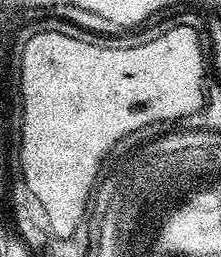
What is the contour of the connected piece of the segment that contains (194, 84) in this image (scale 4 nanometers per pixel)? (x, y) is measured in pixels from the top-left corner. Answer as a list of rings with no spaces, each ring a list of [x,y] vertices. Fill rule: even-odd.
[[[178,27],[164,36],[153,39],[150,43],[137,47],[93,47],[93,43],[80,43],[78,39],[69,39],[66,35],[48,32],[32,32],[24,40],[24,53],[20,59],[19,95],[22,97],[22,140],[19,142],[18,164],[23,164],[21,178],[32,193],[35,204],[47,216],[45,225],[56,238],[71,237],[75,234],[75,221],[79,221],[79,213],[83,213],[83,197],[87,197],[87,185],[91,185],[91,173],[95,173],[95,161],[99,161],[99,153],[104,153],[107,145],[115,142],[115,137],[127,133],[127,129],[136,129],[139,125],[147,125],[147,121],[159,121],[162,117],[179,117],[179,113],[191,113],[196,103],[201,103],[205,92],[203,86],[203,45],[199,42],[201,33],[192,27]]]

